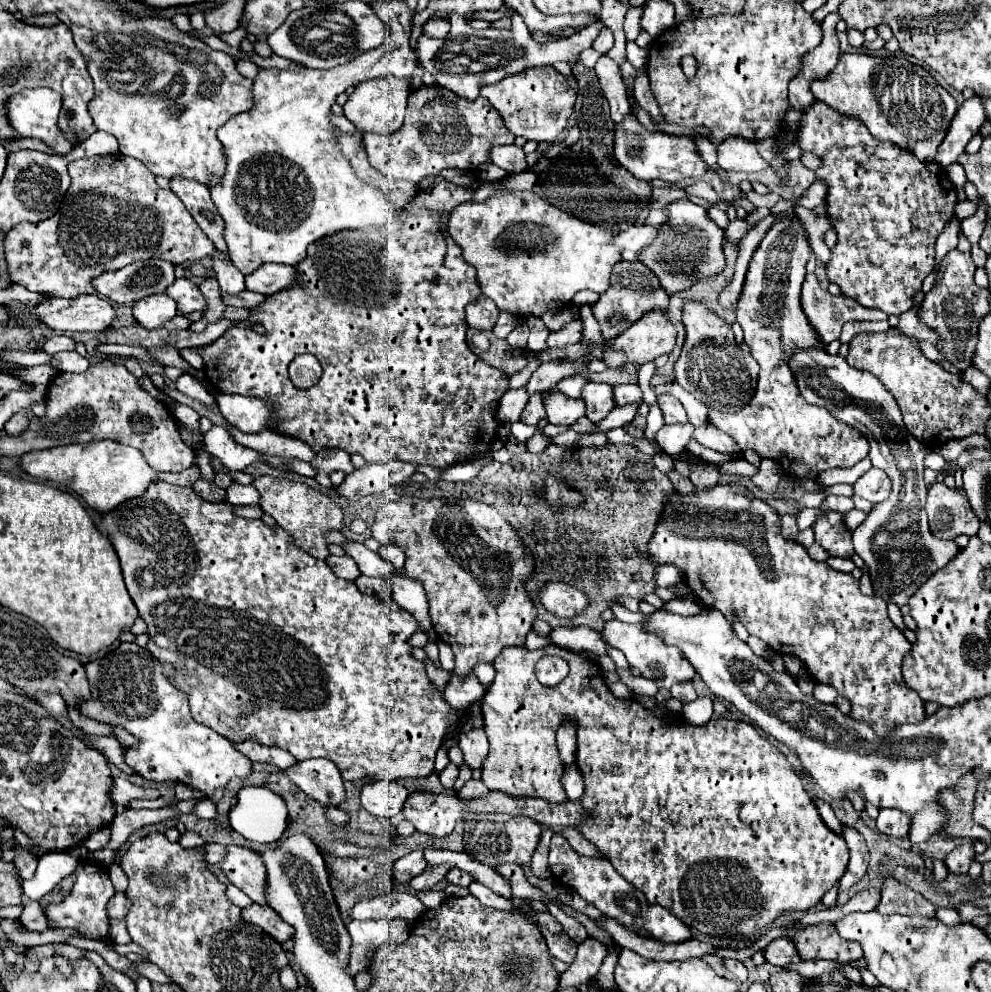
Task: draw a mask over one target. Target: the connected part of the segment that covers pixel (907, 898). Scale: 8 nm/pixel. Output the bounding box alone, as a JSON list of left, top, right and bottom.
[877,877,935,917]

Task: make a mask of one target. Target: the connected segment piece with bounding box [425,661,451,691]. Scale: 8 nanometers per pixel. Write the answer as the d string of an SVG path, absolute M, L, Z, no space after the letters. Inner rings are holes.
M427 661L425 665L427 665L427 675L429 675L429 679L431 679L433 687L435 687L435 689L439 689L439 691L443 691L443 689L447 687L449 679L451 679L451 673L437 669L437 667L435 667L431 661Z

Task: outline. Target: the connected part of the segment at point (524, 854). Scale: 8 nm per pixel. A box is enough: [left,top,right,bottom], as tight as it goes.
[463,817,541,867]

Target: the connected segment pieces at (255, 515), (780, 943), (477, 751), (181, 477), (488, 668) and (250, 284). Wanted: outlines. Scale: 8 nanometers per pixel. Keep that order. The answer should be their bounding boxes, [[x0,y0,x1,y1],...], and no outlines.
[[235,505,263,519],[763,937,801,967],[459,729,489,771],[159,465,201,485],[475,663,495,689],[245,265,295,295]]

